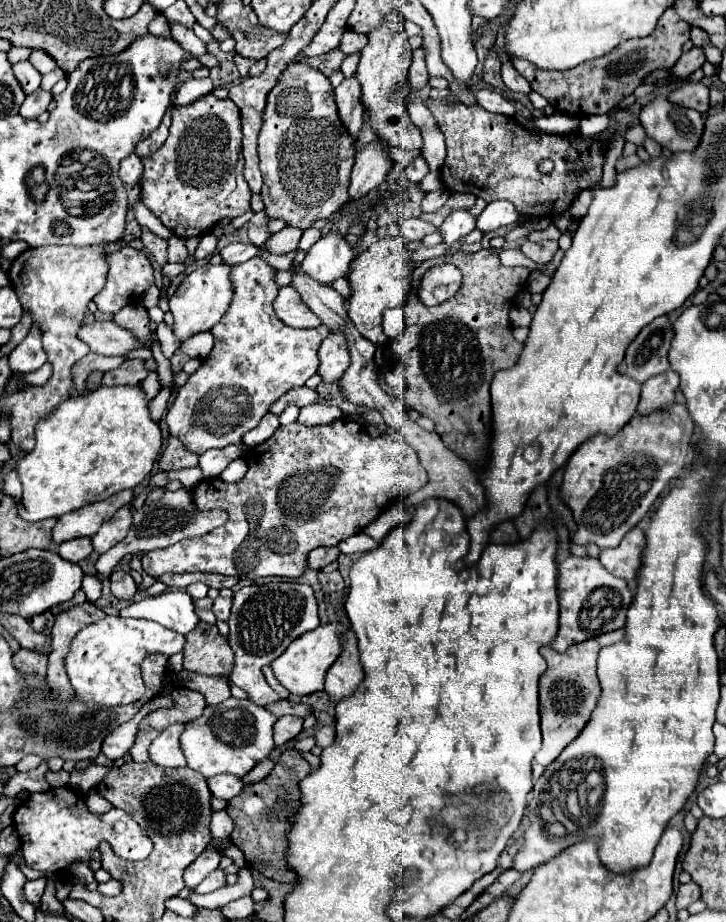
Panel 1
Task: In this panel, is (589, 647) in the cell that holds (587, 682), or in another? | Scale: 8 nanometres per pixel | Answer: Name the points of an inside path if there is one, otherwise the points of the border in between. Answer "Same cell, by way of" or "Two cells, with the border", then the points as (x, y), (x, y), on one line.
Same cell, by way of (582, 665)

